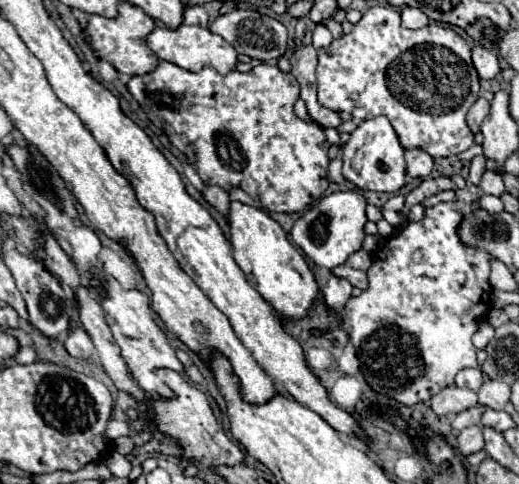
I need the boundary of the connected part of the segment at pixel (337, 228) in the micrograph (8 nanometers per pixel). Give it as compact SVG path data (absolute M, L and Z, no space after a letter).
M333 192L329 196L323 196L319 202L315 202L291 228L291 240L295 246L299 246L317 266L323 268L335 268L339 264L345 264L349 254L357 252L363 244L365 232L363 226L367 222L365 216L365 198L357 192Z

